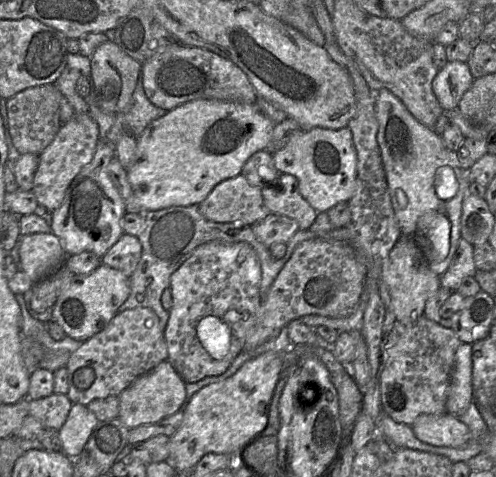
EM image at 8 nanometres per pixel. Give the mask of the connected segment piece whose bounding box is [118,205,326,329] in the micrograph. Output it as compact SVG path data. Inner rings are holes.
M173 206L155 211L144 211L146 226L144 231L138 236L142 246L141 259L129 278L130 294L120 306L118 312L137 307L150 308L157 314L161 329L165 329L169 319L169 311L161 304L162 293L169 287L171 275L190 257L197 247L208 242L227 244L246 242L255 250L261 267L261 281L259 286L261 305L273 281L289 260L297 245L306 240L315 240L315 236L325 235L326 233L299 229L286 243L284 257L276 259L272 257L270 249L258 241L252 226L242 223L217 223L210 221L200 213L198 206Z

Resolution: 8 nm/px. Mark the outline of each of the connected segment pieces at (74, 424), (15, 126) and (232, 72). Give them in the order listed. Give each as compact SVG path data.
M72 403L68 417L58 431L62 452L70 459L77 458L98 422L86 406Z
M45 84L27 88L6 100L9 132L19 154L39 156L52 142L61 127L59 107L63 97L55 84Z
M180 43L167 45L141 63L140 78L145 95L155 106L170 111L198 99L255 104L256 92L247 76L234 63L206 49Z

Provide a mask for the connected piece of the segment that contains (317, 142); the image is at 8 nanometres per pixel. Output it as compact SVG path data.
M347 127L338 130L300 129L292 135L283 148L272 154L272 158L276 169L281 174L290 174L297 179L299 193L318 213L327 212L339 202L348 202L355 192L357 156L351 131Z

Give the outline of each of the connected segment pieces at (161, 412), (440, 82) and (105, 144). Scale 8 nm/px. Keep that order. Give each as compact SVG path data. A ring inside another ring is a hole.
M164 360L149 372L134 380L119 398L118 418L129 429L154 424L181 410L186 397L185 382L173 366Z
M448 62L432 82L432 90L445 113L456 110L474 78L467 63Z
M108 139L98 140L91 162L76 175L61 205L52 212L52 233L60 239L68 255L88 251L102 258L124 233L121 219L127 213L125 203L108 172L108 165L115 157L114 146Z

